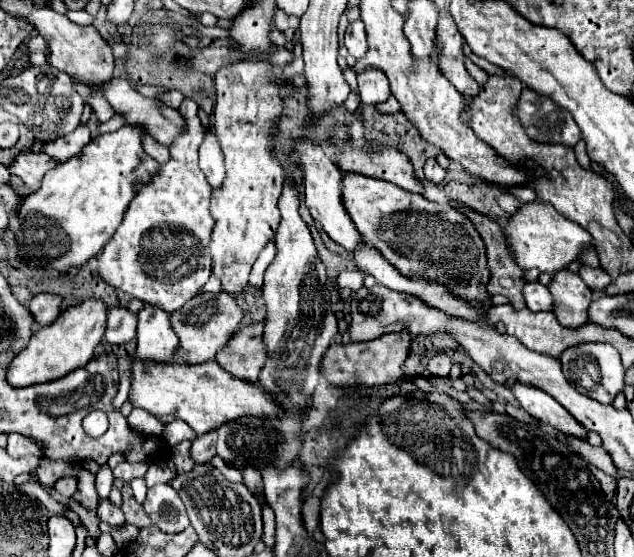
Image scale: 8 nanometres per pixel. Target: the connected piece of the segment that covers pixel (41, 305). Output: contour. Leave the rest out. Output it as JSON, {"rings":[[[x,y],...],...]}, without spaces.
{"rings":[[[39,293],[27,303],[27,309],[39,325],[51,325],[51,321],[55,321],[61,313],[61,297],[53,293]]]}

